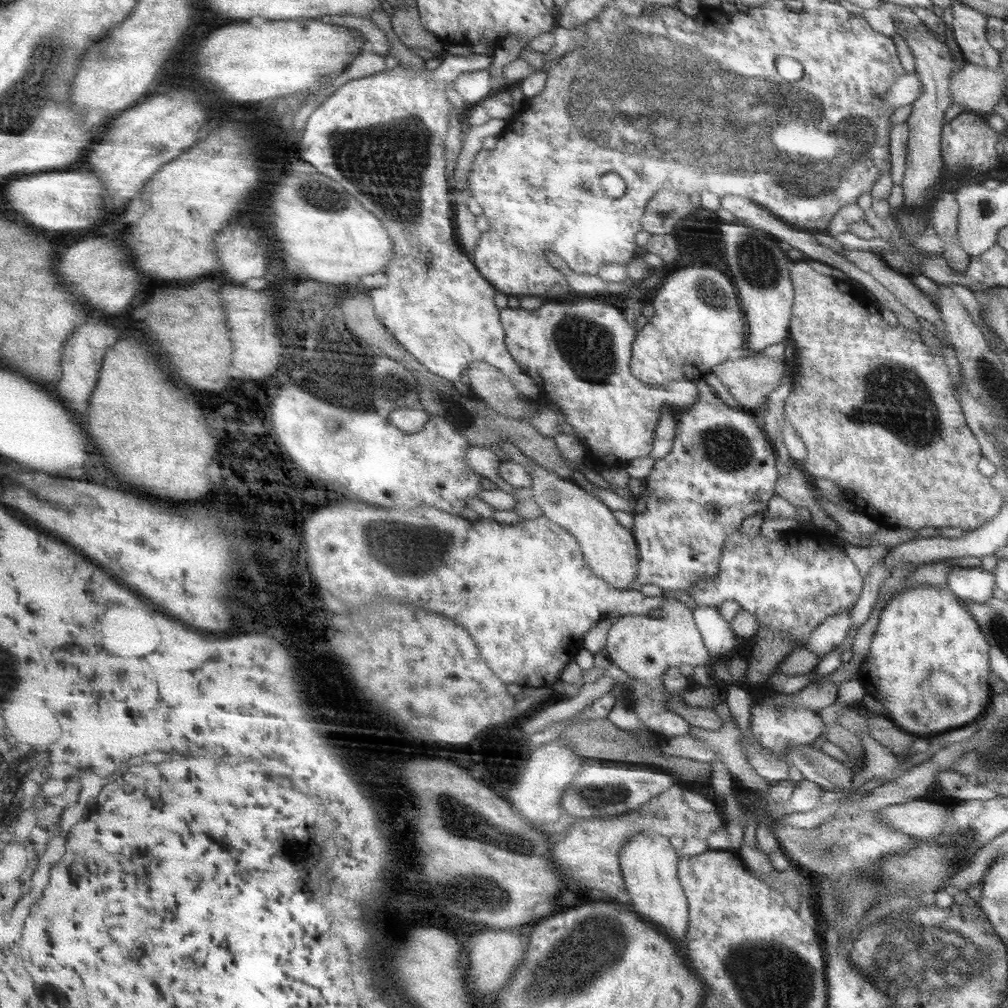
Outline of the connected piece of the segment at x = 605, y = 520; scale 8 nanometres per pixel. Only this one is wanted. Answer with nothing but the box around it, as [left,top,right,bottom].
[528,455,640,592]

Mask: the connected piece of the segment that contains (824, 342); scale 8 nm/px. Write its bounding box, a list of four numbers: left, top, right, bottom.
[785,260,1005,531]

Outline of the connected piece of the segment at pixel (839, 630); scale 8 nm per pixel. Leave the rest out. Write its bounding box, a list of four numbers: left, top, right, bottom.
[806,607,853,655]

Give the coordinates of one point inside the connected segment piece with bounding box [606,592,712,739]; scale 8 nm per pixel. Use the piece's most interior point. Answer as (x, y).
(644, 646)

